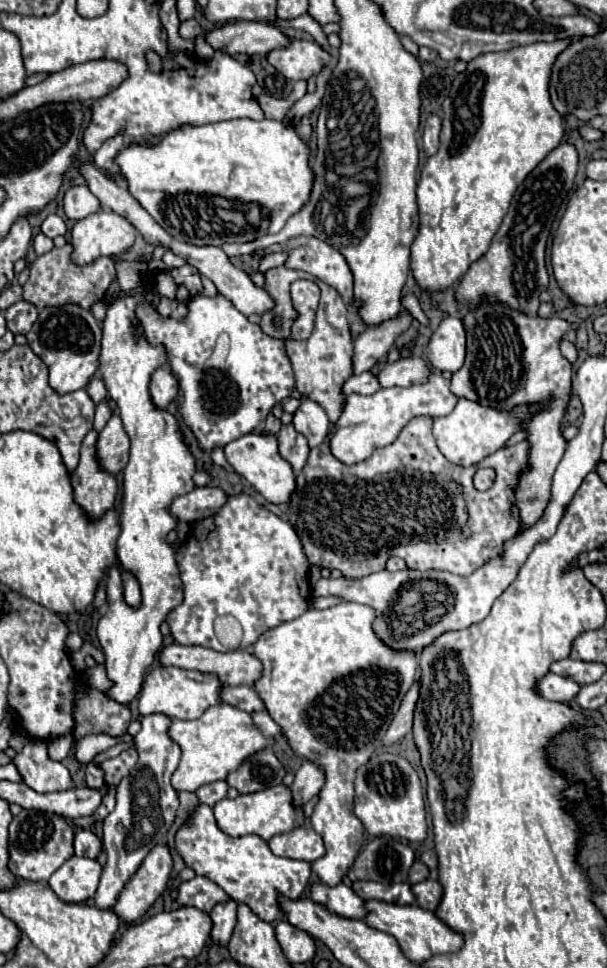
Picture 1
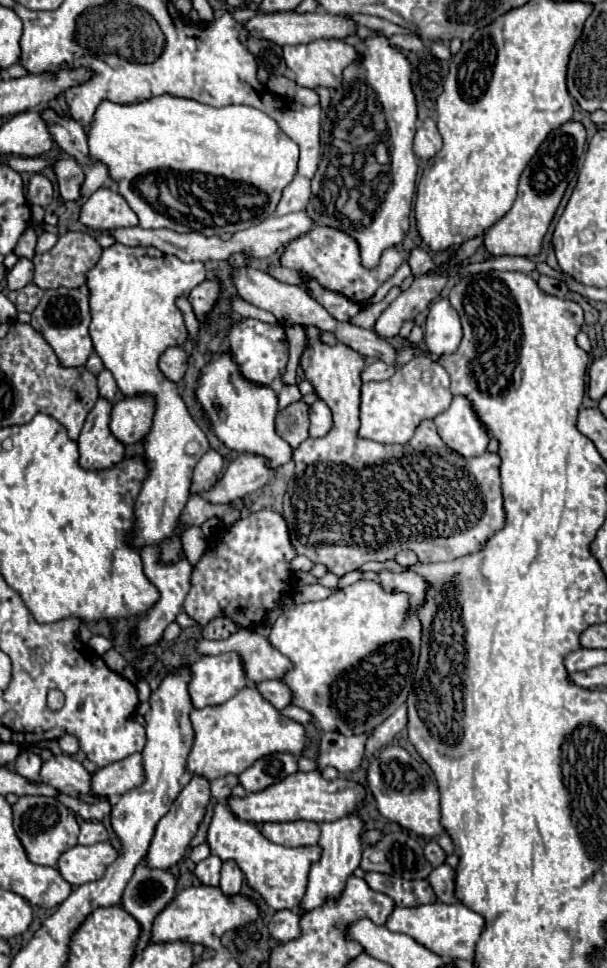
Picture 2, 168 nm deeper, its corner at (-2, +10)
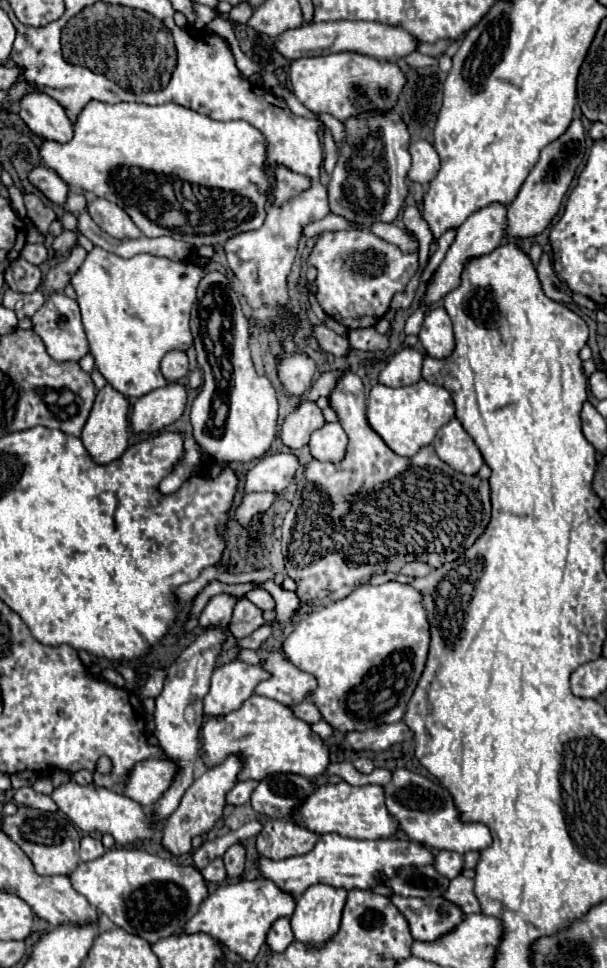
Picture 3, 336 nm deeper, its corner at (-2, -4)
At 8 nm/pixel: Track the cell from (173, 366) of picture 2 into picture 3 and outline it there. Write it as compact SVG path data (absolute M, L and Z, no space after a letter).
M168 352L168 356L164 356L164 360L162 360L160 370L168 382L178 382L180 378L184 378L188 374L186 354L184 352Z

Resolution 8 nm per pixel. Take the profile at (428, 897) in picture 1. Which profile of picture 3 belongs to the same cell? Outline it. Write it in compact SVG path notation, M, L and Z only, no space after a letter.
M458 876L454 880L450 880L450 886L444 892L444 898L448 902L452 902L454 906L458 906L464 914L474 914L480 912L480 904L472 892L472 880Z

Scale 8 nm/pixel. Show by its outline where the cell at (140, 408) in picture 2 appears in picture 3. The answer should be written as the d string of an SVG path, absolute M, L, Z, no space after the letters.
M168 384L168 388L152 390L146 396L138 398L136 404L132 406L132 416L130 416L132 432L136 432L136 434L160 432L162 428L170 426L172 422L176 422L182 416L184 406L186 406L186 388L182 384Z

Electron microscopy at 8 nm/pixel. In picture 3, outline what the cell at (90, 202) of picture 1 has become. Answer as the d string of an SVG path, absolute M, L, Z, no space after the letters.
M36 166L32 172L30 172L30 182L42 190L46 194L46 198L54 204L64 204L66 198L68 198L68 184L50 168L46 166Z

